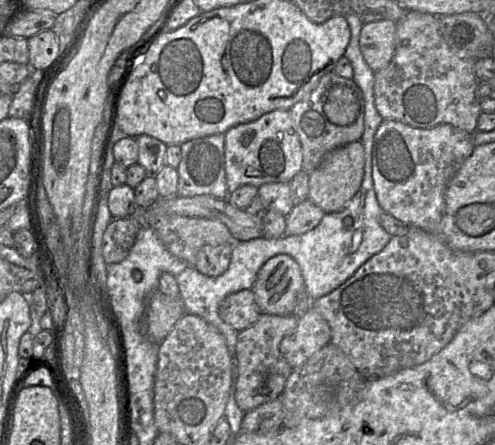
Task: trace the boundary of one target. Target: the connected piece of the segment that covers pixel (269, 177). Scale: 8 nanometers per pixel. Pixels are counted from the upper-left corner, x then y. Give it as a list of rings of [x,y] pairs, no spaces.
[[[273,110],[257,120],[238,124],[225,133],[225,173],[228,194],[244,184],[260,187],[265,183],[287,182],[302,170],[303,152],[289,110]]]

